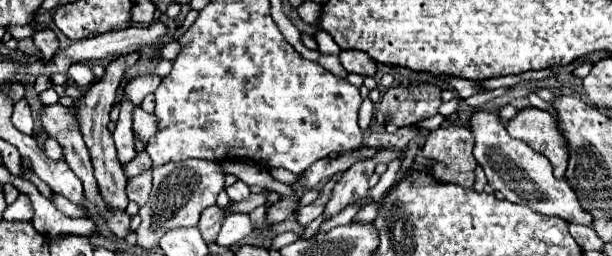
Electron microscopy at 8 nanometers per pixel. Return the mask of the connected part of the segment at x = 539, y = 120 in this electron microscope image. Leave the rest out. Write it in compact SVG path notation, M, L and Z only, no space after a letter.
M534 107L520 109L514 119L508 121L508 133L516 139L526 141L534 151L548 157L556 177L564 177L568 167L566 139L554 125L554 117L548 111Z

